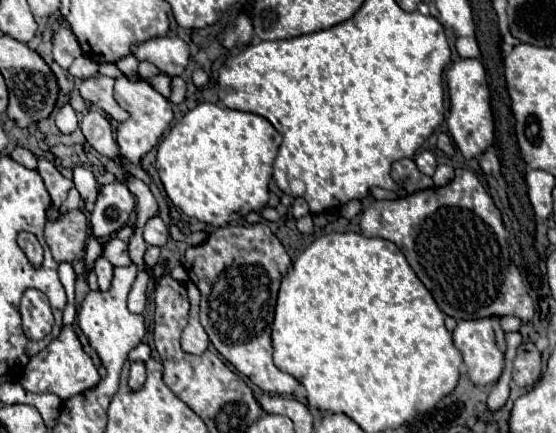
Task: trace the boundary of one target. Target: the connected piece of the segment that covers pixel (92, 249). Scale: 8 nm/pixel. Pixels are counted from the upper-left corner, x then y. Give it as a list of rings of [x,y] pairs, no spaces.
[[[91,237],[89,245],[87,245],[87,265],[85,265],[85,273],[91,271],[93,261],[95,261],[99,255],[101,255],[101,245],[99,245],[99,241],[97,241],[95,237]]]

